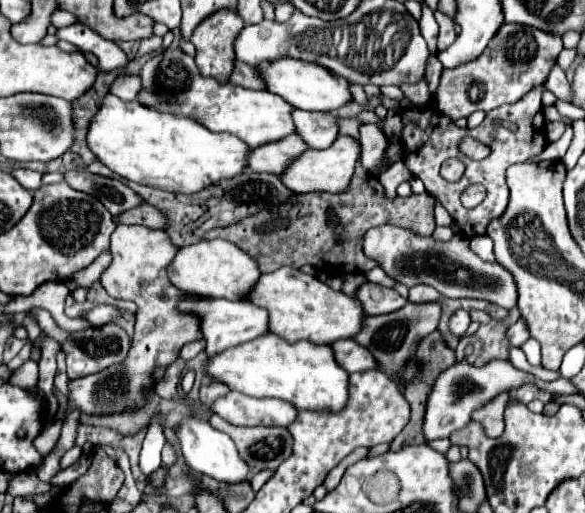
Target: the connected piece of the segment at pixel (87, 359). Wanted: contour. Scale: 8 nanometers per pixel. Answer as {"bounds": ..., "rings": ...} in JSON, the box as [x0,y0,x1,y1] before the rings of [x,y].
{"bounds":[34,308,130,378],"rings":[[[36,308],[34,312],[36,312],[36,320],[40,324],[40,330],[46,332],[46,336],[54,338],[60,344],[62,352],[66,354],[68,378],[82,378],[82,376],[88,376],[88,374],[102,372],[108,366],[120,364],[120,360],[126,358],[126,352],[130,348],[130,338],[124,332],[124,328],[120,328],[118,324],[112,322],[112,324],[104,324],[100,328],[88,328],[88,330],[80,330],[80,332],[66,332],[54,322],[54,318],[50,316],[48,310]]]}

